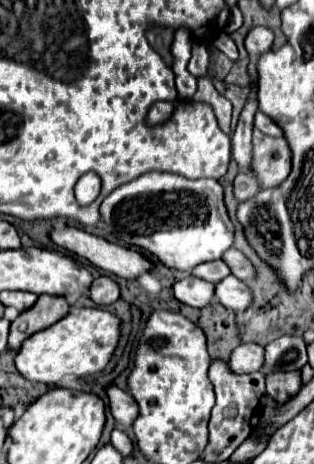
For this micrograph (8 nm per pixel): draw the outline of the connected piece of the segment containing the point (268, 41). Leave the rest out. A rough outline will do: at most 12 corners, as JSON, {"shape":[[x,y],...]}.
{"shape":[[253,27],[245,39],[251,55],[249,71],[257,79],[257,55],[269,51],[273,33]]}

